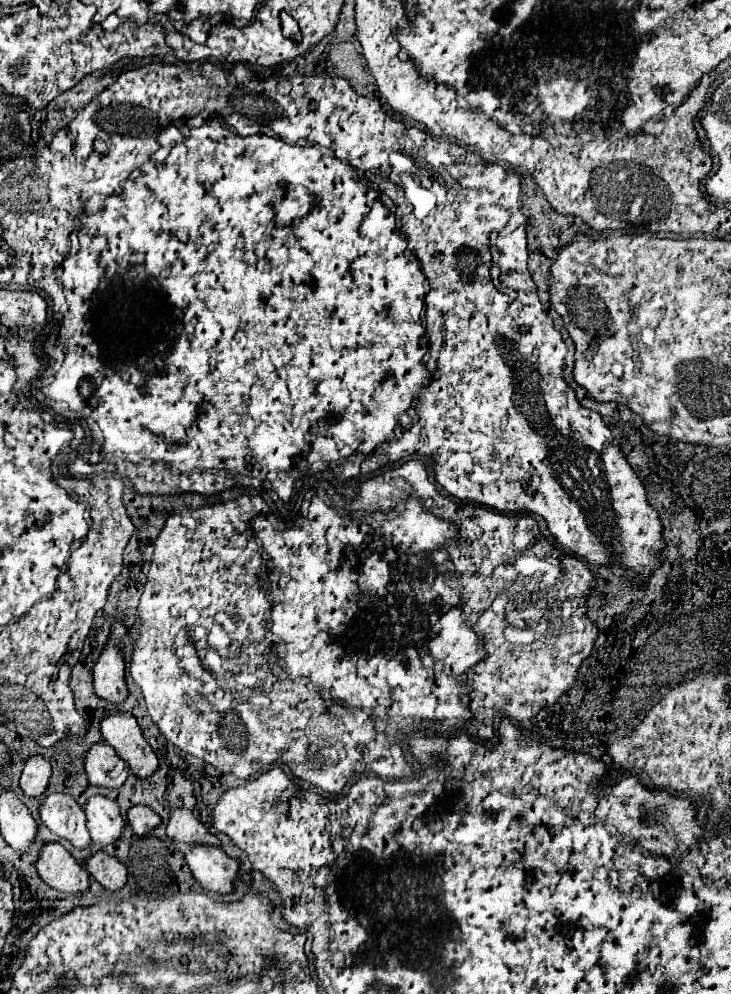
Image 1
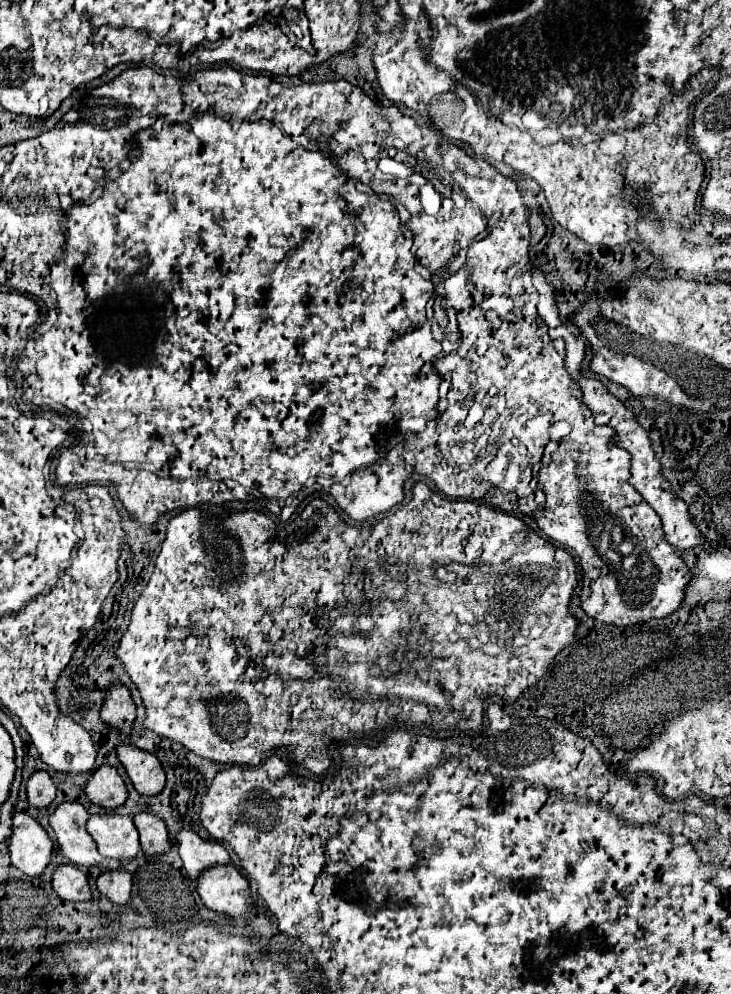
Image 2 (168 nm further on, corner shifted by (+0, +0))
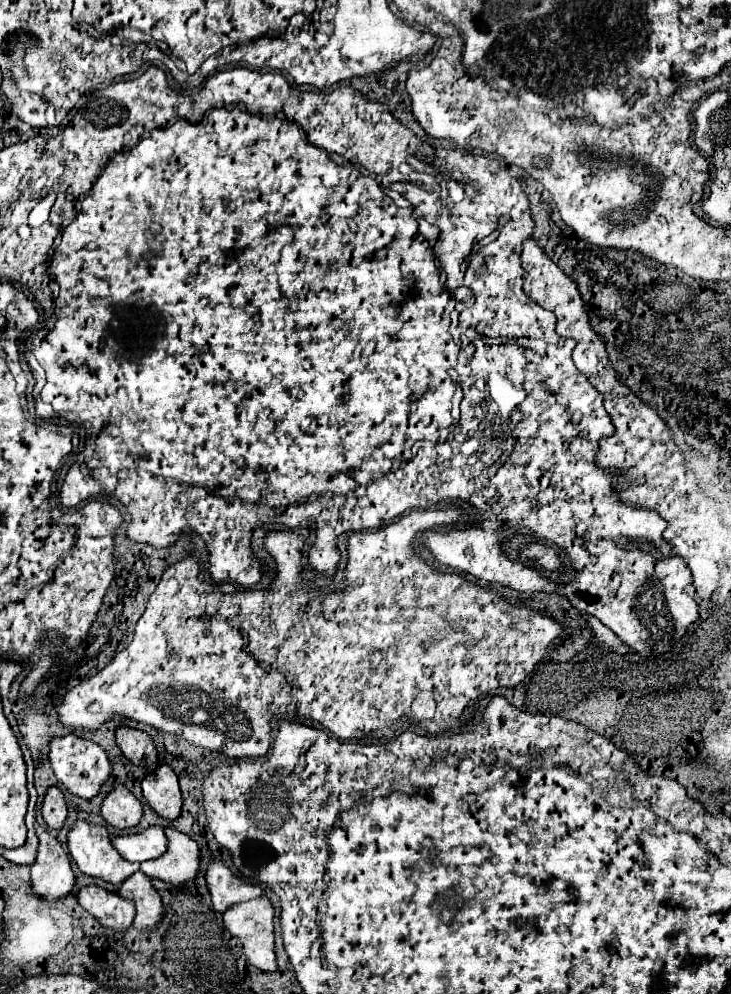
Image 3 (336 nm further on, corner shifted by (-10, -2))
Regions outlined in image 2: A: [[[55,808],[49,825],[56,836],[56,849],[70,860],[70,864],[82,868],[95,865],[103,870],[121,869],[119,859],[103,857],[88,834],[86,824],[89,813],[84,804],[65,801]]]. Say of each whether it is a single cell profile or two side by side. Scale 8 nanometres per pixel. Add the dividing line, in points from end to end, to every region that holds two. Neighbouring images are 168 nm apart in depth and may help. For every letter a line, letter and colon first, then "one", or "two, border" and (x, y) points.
A: one

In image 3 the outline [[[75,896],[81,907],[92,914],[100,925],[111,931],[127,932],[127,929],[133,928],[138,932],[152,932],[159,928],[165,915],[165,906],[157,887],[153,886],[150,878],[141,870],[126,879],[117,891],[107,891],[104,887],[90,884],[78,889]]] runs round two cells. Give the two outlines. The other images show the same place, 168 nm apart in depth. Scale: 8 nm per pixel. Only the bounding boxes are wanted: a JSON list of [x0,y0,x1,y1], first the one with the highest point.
[[117,870,165,931],[75,884,135,932]]

